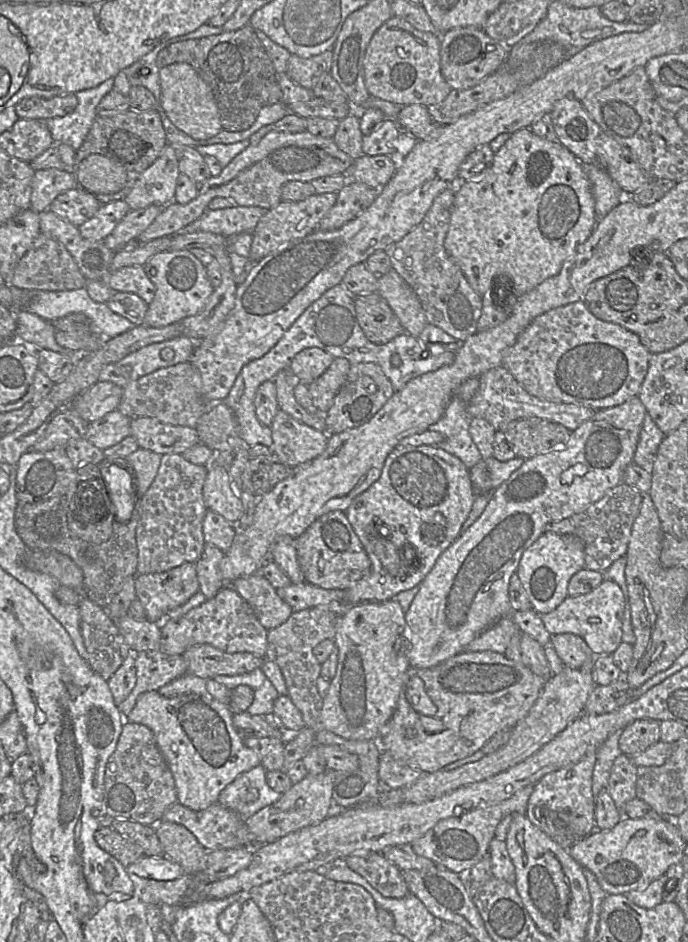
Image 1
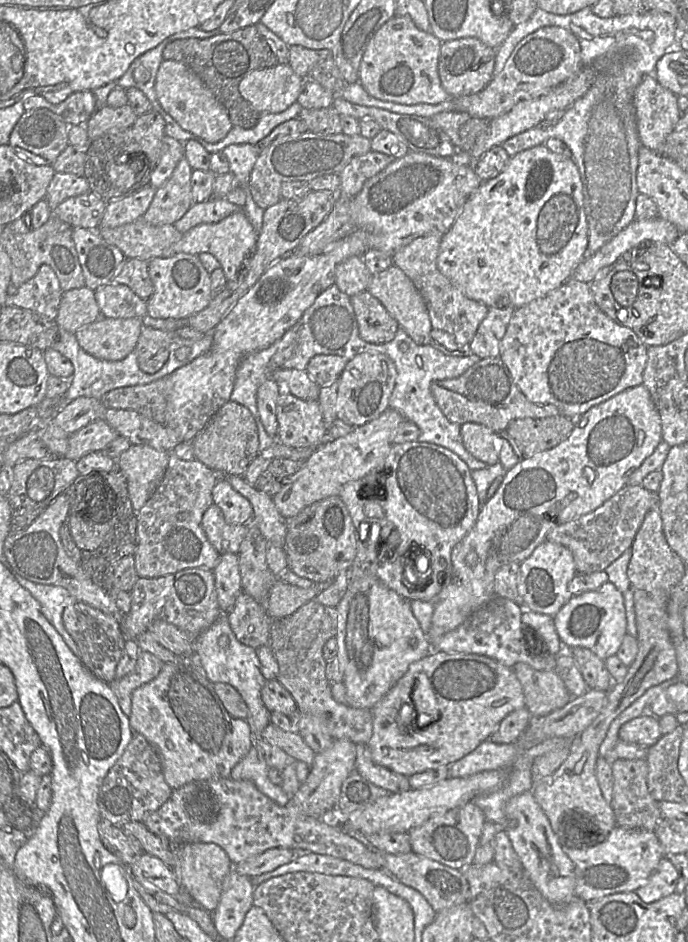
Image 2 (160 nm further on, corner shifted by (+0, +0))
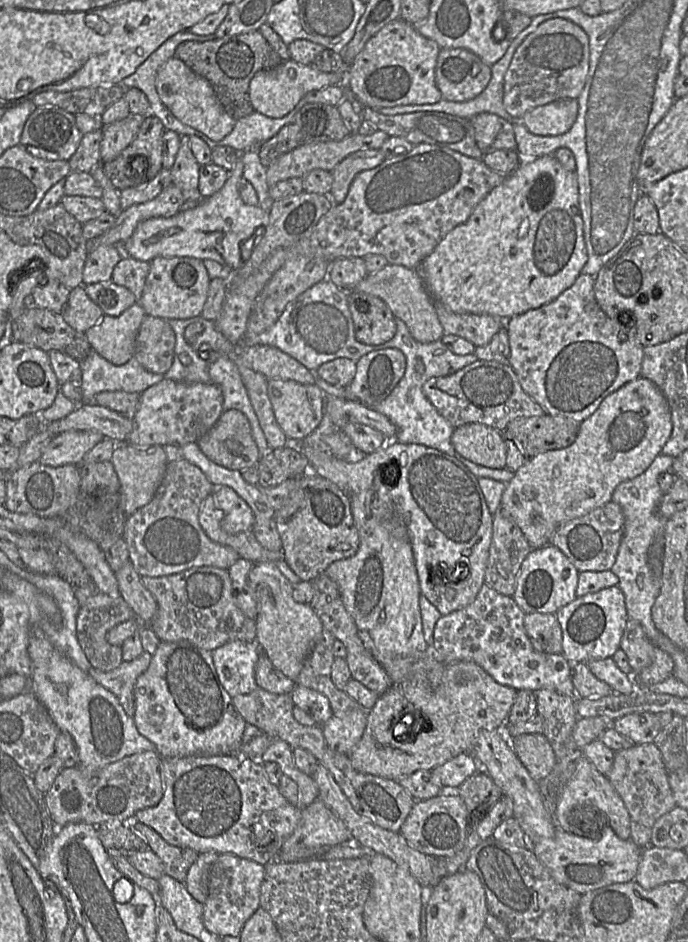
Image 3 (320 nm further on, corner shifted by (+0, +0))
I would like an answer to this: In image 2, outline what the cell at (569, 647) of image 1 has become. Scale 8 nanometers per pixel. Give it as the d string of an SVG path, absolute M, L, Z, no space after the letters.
M584 647L567 649L575 659L575 662L590 689L609 691L614 681L609 674L604 660L594 652Z

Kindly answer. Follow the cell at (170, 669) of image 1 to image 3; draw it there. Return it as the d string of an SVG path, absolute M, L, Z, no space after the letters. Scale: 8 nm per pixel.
M147 651L132 661L122 661L111 671L90 668L88 674L101 686L112 692L118 699L126 714L133 717L135 713L134 687L137 678L147 669L152 655Z

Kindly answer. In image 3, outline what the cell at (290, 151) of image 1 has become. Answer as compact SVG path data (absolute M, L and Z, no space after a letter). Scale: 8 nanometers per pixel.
M377 130L371 135L352 133L340 141L301 143L292 151L279 156L266 168L267 184L271 188L279 181L294 177L304 178L309 172L315 169L332 171L343 159L357 151L380 149L389 137L385 132Z

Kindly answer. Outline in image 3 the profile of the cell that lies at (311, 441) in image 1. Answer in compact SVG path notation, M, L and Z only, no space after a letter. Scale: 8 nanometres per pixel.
M268 379L268 396L277 423L290 443L298 443L309 436L322 420L326 396L316 384L306 385L293 380Z

